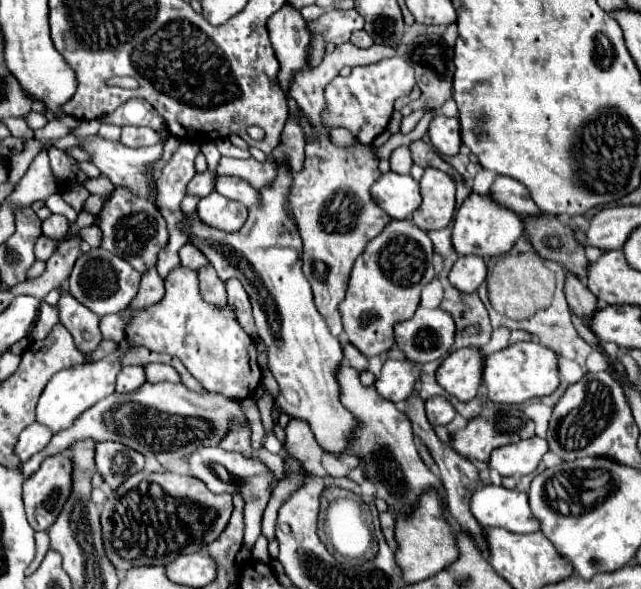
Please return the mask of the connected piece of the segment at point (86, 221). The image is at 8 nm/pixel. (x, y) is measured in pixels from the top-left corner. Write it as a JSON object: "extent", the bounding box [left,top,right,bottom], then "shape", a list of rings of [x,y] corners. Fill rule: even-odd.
{"extent":[65,211,94,240],"shape":[[[84,211],[81,212],[77,217],[77,221],[69,228],[65,240],[73,238],[76,234],[78,235],[80,229],[92,225],[94,219],[94,215]]]}

